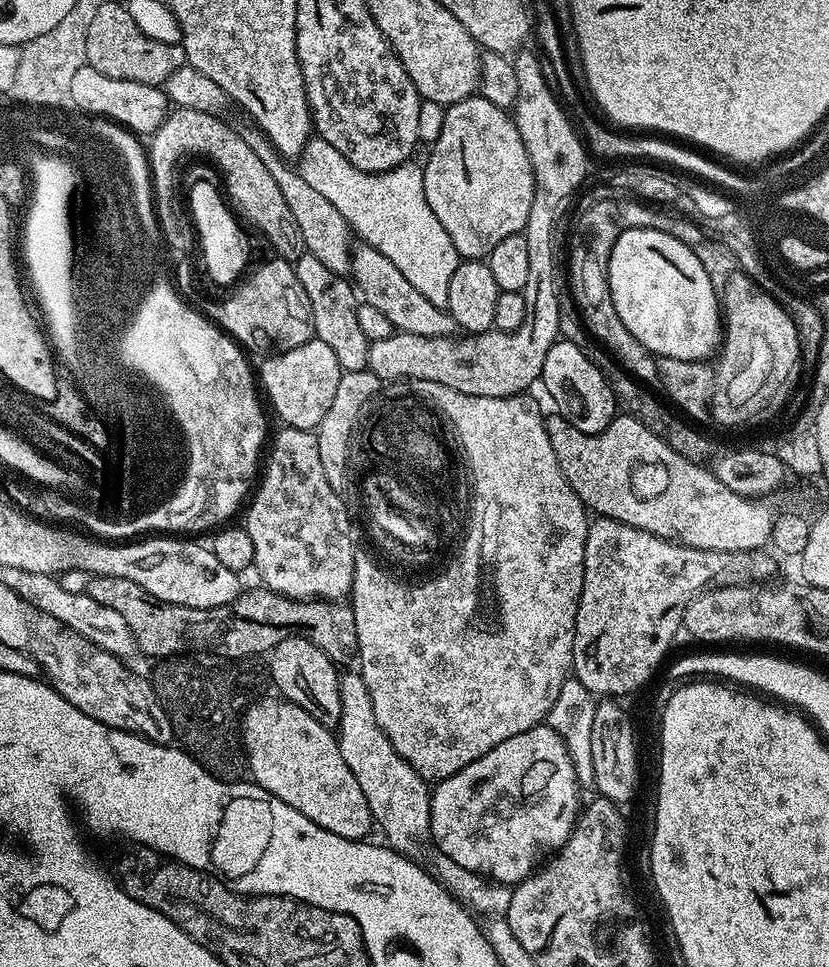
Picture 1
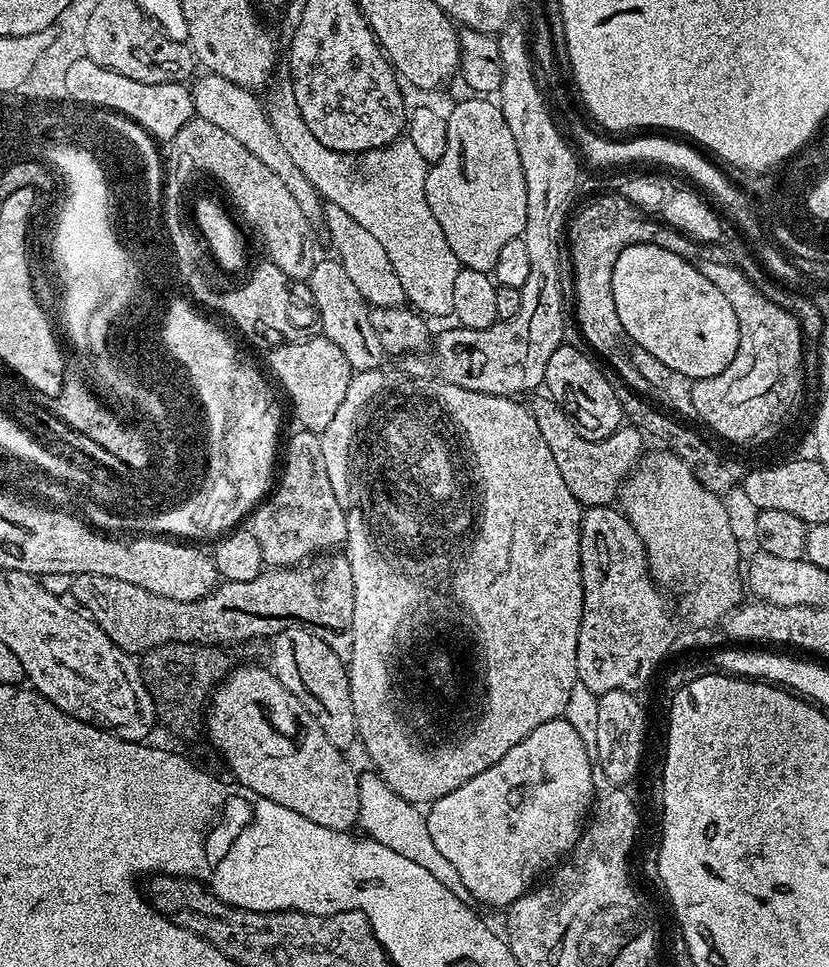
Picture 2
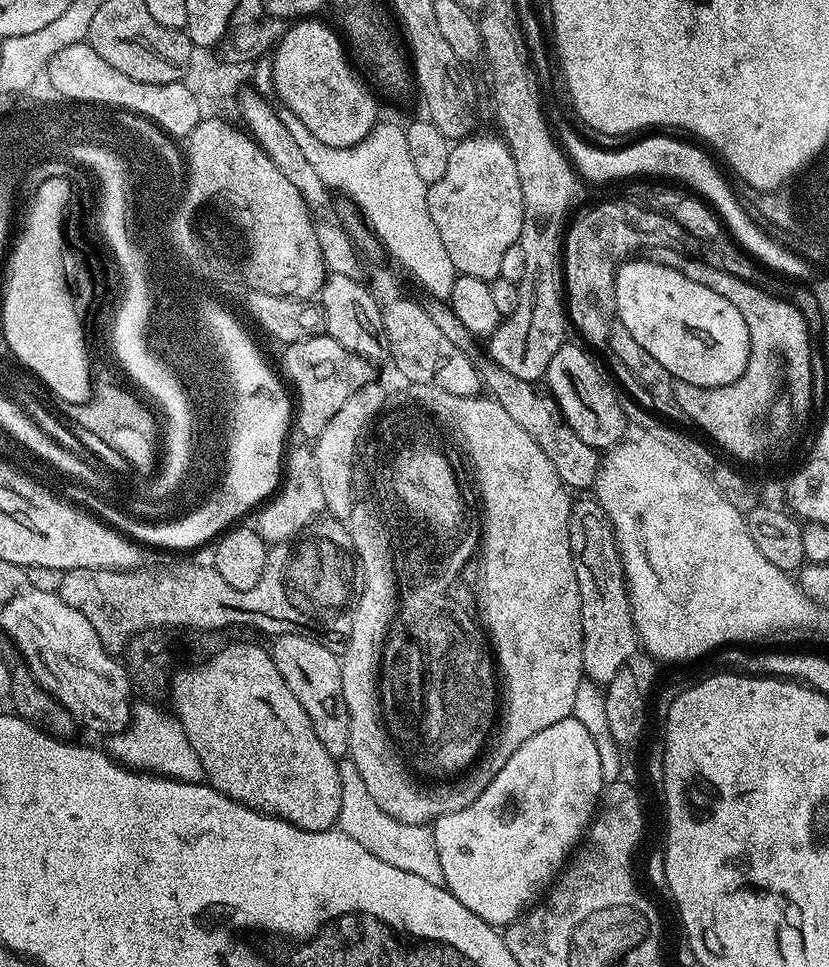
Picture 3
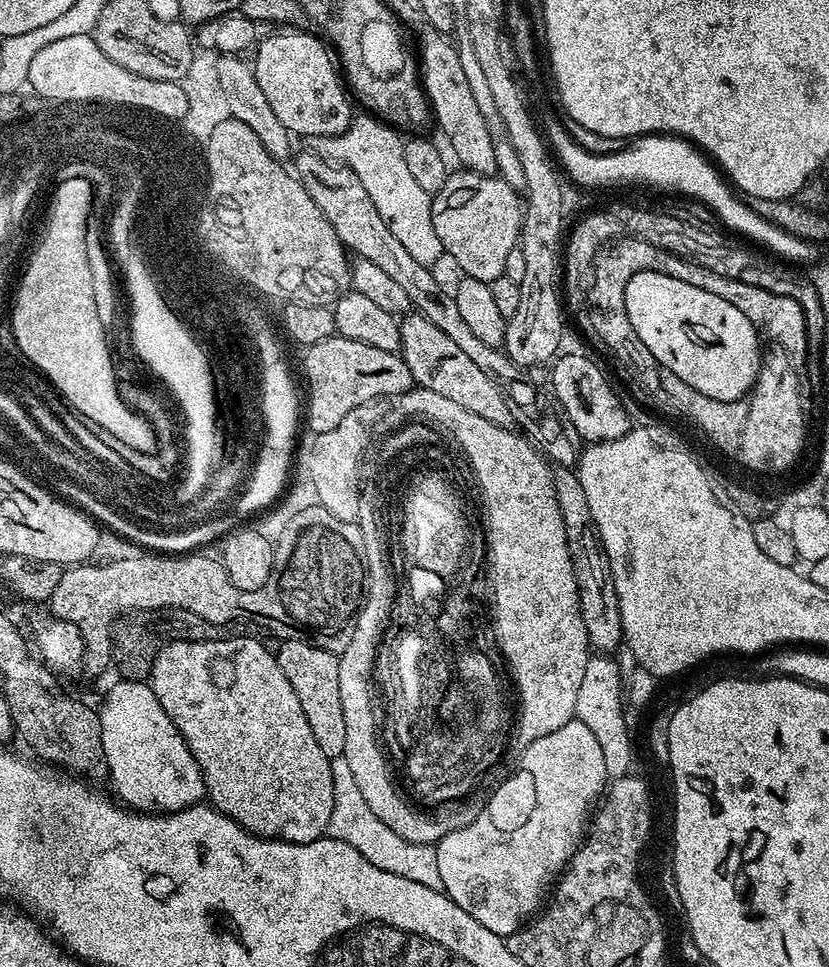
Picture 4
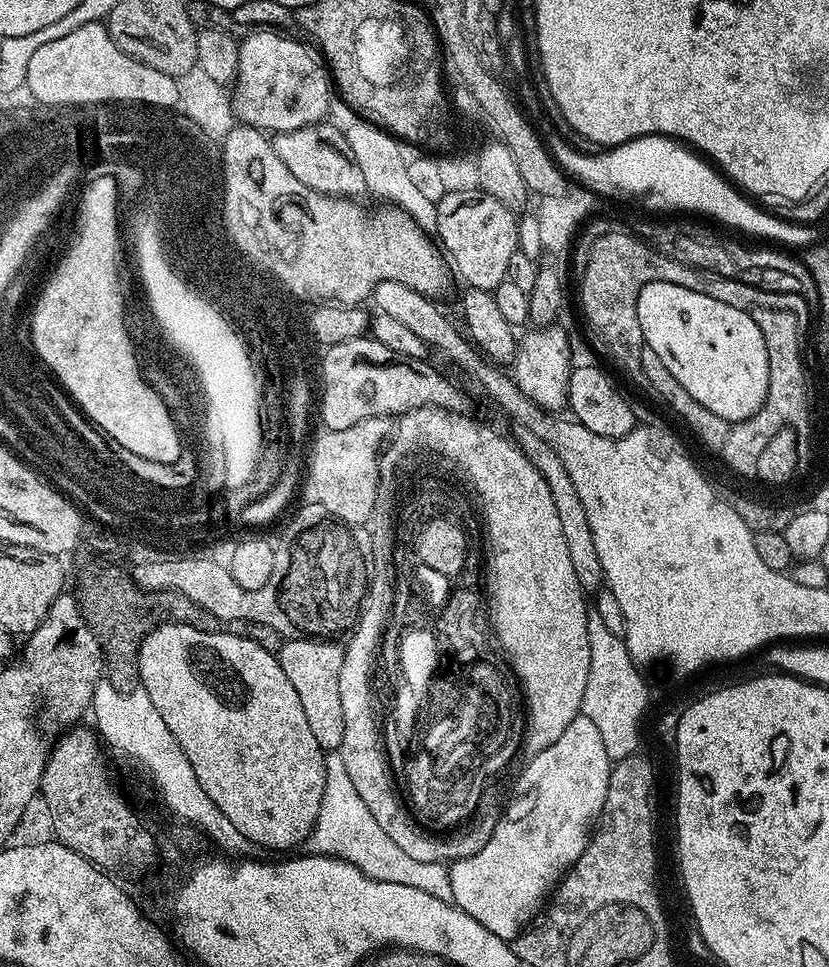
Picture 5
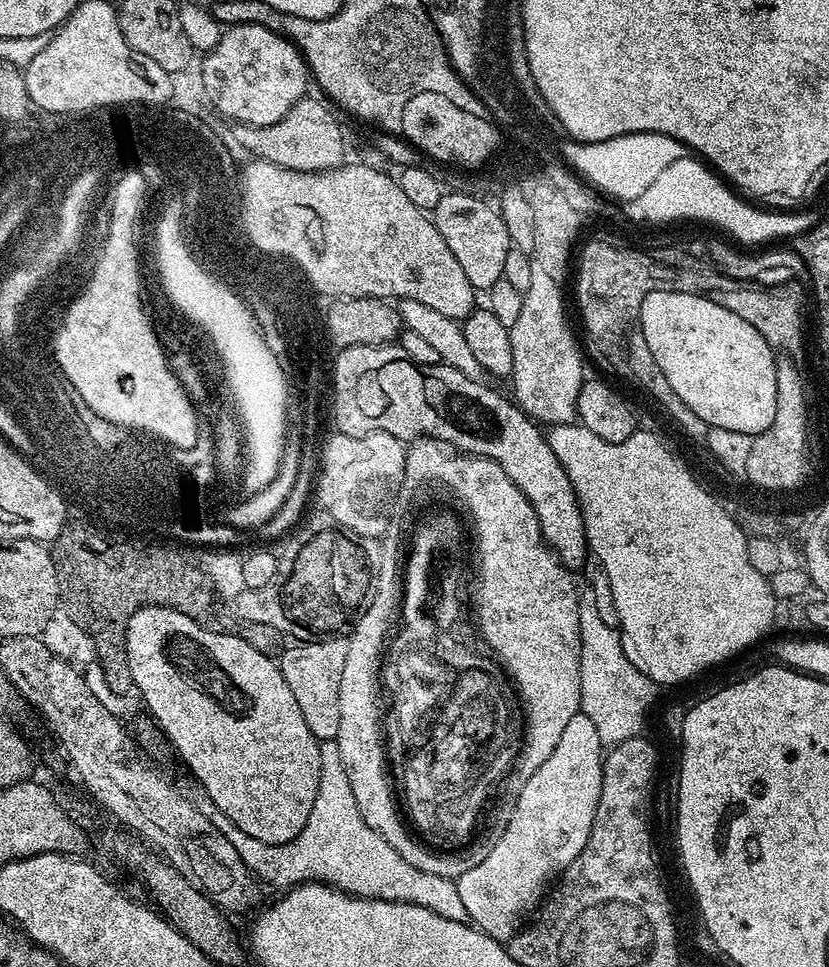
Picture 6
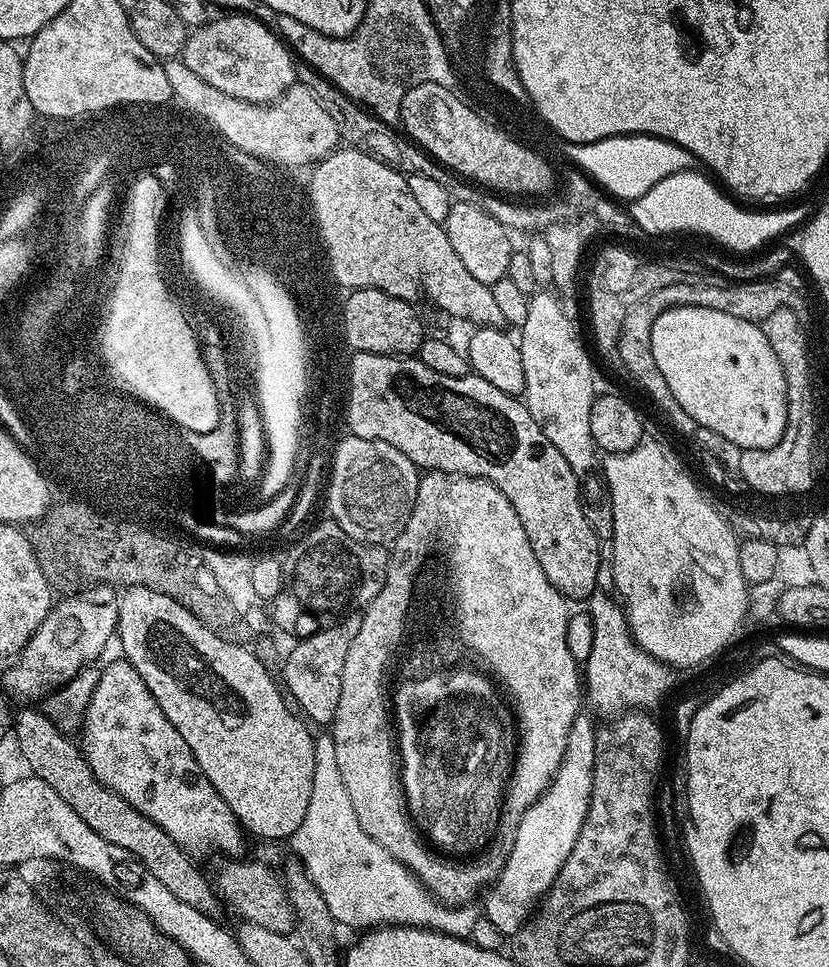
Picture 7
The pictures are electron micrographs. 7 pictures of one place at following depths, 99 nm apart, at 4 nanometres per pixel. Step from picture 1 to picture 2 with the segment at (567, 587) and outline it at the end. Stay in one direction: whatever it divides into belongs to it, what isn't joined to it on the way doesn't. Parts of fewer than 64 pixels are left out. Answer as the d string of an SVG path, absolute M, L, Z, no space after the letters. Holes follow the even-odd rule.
M430 378L424 380L424 386L430 393L439 395L444 404L447 404L451 409L452 416L457 417L459 424L468 429L469 440L472 444L476 444L476 460L480 460L480 471L484 472L484 516L486 522L480 526L480 540L476 540L476 548L473 549L472 556L468 559L468 565L464 564L463 572L459 574L459 579L456 581L456 592L459 593L460 600L464 604L468 604L468 608L473 608L473 613L479 615L479 621L482 622L482 634L486 638L486 646L490 648L490 656L496 656L496 666L498 660L504 660L504 664L494 672L488 674L488 684L492 684L492 700L488 700L488 716L484 716L484 720L480 720L480 728L476 728L476 732L472 732L472 736L468 736L468 740L464 740L464 744L456 744L456 748L416 748L416 744L412 744L412 740L408 740L408 736L404 736L404 728L400 728L400 724L396 724L396 716L392 712L390 706L390 697L388 696L388 636L392 636L392 628L396 628L396 620L400 620L399 611L404 610L404 600L412 600L412 588L408 588L408 584L404 584L404 580L400 580L400 576L396 576L396 572L388 572L388 568L384 568L384 564L380 564L380 556L376 556L376 552L372 552L372 548L368 548L368 540L364 540L364 520L360 520L360 512L347 512L348 513L348 539L346 541L346 555L350 562L350 570L354 574L354 646L352 647L352 656L346 662L348 670L348 681L350 682L350 698L354 706L354 714L356 715L356 734L359 743L364 743L364 748L368 751L368 756L372 759L371 767L380 775L380 777L388 783L390 790L394 790L394 794L398 794L403 800L408 800L417 806L431 805L432 801L442 798L446 794L450 794L452 790L458 790L464 782L470 782L472 778L478 774L482 774L482 770L490 770L490 766L494 766L494 762L498 762L498 758L502 758L502 754L506 754L506 750L514 750L514 746L518 742L522 742L522 738L526 738L526 734L530 734L534 730L538 730L538 726L542 726L542 722L550 722L551 720L559 720L563 717L566 710L566 702L570 702L570 690L574 690L574 686L578 683L576 678L576 659L578 658L578 630L580 629L580 619L582 618L582 610L584 609L584 587L582 586L582 574L580 573L580 518L582 515L582 506L574 498L574 494L570 494L570 489L566 487L566 481L563 480L562 474L558 474L558 465L555 464L554 458L550 458L550 450L546 447L546 442L542 438L542 433L538 431L538 422L532 416L532 411L527 403L519 404L519 399L511 396L491 396L490 394L482 394L474 390L466 390L462 386L454 386L447 384L445 380L439 378Z

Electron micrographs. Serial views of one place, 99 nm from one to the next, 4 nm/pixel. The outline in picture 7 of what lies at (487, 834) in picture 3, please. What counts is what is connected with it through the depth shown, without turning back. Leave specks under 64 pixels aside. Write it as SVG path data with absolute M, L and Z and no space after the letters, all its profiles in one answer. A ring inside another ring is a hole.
M581 714L574 718L566 738L566 750L548 788L522 814L514 834L512 849L495 880L487 885L482 916L489 920L505 938L515 936L525 920L535 913L538 905L552 888L558 870L570 856L582 828L588 803L592 797L592 770L596 729L593 717Z

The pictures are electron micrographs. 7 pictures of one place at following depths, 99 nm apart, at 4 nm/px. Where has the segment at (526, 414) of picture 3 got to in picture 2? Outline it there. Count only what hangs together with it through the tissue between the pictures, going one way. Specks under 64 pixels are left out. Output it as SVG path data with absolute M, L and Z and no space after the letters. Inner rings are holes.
M543 399L531 401L530 409L538 422L538 431L542 433L546 447L550 450L550 458L554 458L558 465L558 474L562 474L570 494L574 494L574 498L584 508L611 505L617 499L621 484L627 480L629 472L636 467L645 451L644 433L631 426L621 426L614 434L610 434L610 438L587 440L555 400Z

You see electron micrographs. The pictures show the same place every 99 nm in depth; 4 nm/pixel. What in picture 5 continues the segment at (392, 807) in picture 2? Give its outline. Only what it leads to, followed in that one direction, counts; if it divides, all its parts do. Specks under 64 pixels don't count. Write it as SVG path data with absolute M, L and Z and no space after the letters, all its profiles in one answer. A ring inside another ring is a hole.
M339 750L327 753L324 757L324 765L326 786L322 790L318 818L306 841L307 851L317 856L333 856L350 862L358 866L362 874L378 882L398 882L398 886L414 886L414 890L423 890L426 894L434 894L434 898L451 901L449 865L438 862L418 862L418 858L410 858L410 854L405 854L383 832L374 814L370 814L366 802L362 802L358 789L355 788L346 770L346 762L342 762L342 754Z

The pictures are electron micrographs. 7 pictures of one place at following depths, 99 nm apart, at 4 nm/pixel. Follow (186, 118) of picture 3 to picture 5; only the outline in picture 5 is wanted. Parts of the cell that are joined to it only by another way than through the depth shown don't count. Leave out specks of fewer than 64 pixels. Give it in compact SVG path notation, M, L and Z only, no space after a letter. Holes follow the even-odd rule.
M107 23L78 26L70 34L40 46L31 55L26 70L26 85L36 98L44 100L100 100L100 96L136 96L147 98L157 107L175 109L178 98L177 77L162 74L134 58L130 58L110 38Z

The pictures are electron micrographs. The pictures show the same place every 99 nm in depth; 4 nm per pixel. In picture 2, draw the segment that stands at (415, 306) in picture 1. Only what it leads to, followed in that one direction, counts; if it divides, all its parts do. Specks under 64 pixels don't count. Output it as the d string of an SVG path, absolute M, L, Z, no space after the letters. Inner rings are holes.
M325 203L323 227L328 227L328 238L332 242L335 259L339 260L340 265L346 270L350 282L354 282L358 294L362 294L364 301L373 308L398 308L405 303L402 282L398 282L398 274L394 274L394 266L390 262L390 254L386 254L382 242L366 230L342 206L334 206Z

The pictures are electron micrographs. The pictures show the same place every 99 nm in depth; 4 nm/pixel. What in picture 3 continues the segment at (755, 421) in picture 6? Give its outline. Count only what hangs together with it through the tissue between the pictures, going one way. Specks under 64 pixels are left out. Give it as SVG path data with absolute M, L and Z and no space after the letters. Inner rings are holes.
M629 258L623 261L616 270L616 307L614 312L618 317L619 327L630 330L634 342L638 342L638 346L642 346L642 350L646 350L646 354L658 358L658 362L662 362L662 366L666 366L666 370L677 381L694 383L695 386L702 387L722 387L739 379L743 371L746 370L747 359L750 356L750 336L747 333L745 319L738 312L738 307L726 302L722 295L715 293L708 286L699 285L694 278L686 278L686 275L680 273L678 269L662 266L651 258L636 259L640 258Z

